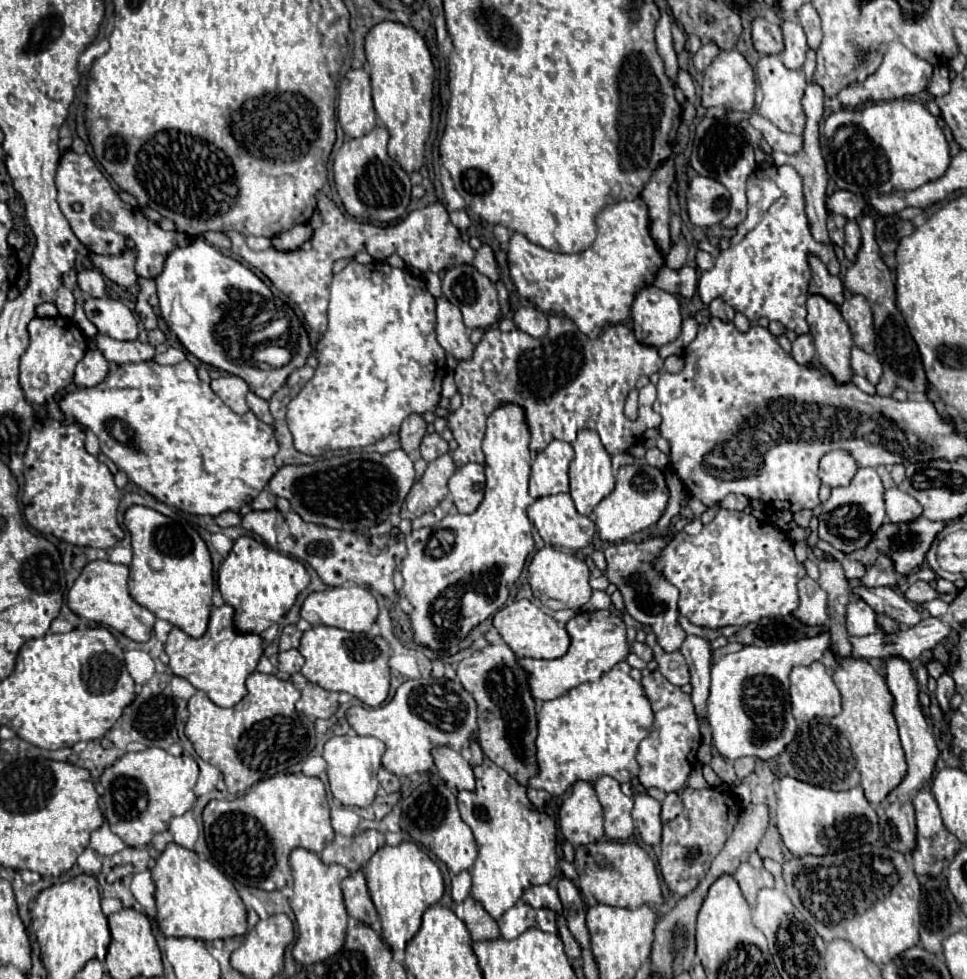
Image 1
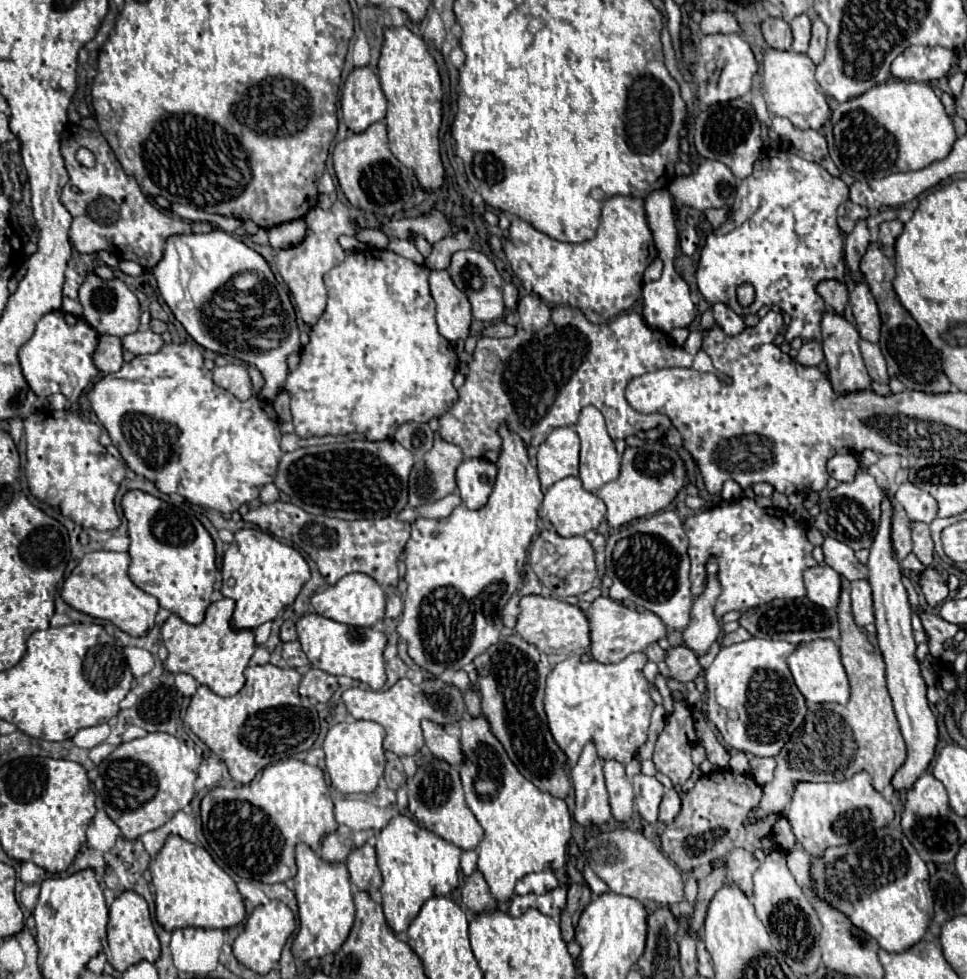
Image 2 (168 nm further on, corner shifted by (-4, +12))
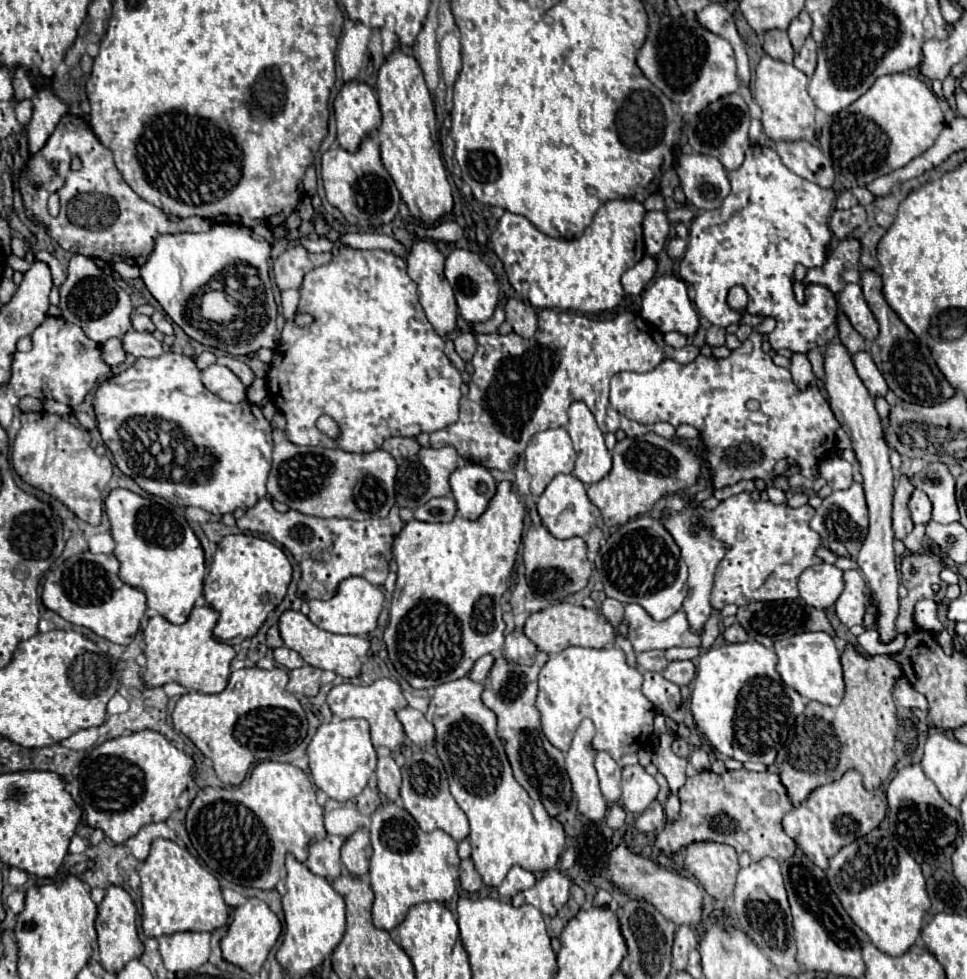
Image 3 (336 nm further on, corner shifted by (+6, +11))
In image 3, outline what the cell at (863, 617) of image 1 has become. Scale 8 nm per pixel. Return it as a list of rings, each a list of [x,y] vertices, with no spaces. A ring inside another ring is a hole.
[[[845,570],[843,572],[845,590],[835,602],[835,610],[839,620],[851,628],[855,624],[863,624],[867,596],[865,596],[865,582],[859,574],[859,570]]]

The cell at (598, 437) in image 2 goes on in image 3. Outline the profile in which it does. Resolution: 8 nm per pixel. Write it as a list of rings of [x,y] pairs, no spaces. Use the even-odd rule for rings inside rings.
[[[573,402],[569,408],[569,424],[565,426],[577,452],[573,474],[585,484],[595,484],[611,470],[611,454],[605,446],[603,434],[583,402]]]

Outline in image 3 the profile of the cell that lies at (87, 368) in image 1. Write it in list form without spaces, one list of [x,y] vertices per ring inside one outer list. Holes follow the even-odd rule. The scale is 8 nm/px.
[[[109,338],[105,344],[101,344],[101,358],[109,366],[117,366],[125,360],[125,352],[119,338]]]

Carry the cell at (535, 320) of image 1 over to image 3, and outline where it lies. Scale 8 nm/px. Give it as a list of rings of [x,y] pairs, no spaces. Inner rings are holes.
[[[509,298],[505,306],[505,314],[507,314],[507,322],[513,326],[513,330],[519,336],[531,338],[537,332],[537,312],[529,302]]]

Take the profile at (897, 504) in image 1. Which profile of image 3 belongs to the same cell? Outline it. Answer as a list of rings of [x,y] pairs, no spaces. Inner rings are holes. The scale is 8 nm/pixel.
[[[915,490],[909,498],[909,512],[915,524],[925,524],[931,518],[931,500],[921,490]]]

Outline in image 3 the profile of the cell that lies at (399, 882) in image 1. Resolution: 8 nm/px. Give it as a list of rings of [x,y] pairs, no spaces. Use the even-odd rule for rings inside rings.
[[[389,802],[371,816],[371,888],[375,892],[373,924],[393,930],[407,910],[421,902],[447,902],[457,890],[457,842],[443,830],[423,832],[413,816],[399,804]]]

